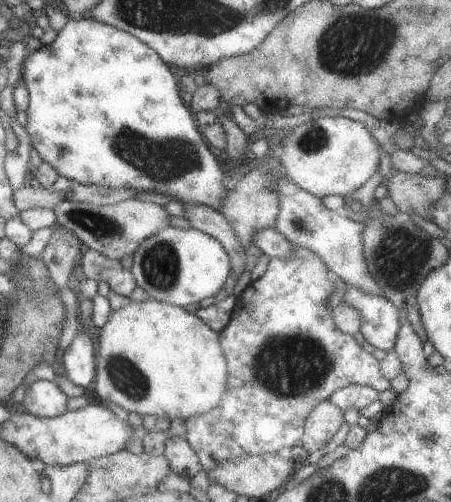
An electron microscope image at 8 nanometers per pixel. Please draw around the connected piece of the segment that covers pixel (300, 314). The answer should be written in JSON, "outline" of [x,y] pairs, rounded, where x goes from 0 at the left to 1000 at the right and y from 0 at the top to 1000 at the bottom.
{"outline":[[[647,488],[647,508],[643,516],[623,518],[605,516],[590,518],[583,532],[579,532],[570,546],[561,552],[559,562],[548,568],[539,584],[525,594],[525,606],[521,608],[521,620],[508,635],[508,643],[499,647],[494,659],[486,659],[486,683],[494,695],[494,707],[503,719],[503,779],[494,787],[494,795],[486,799],[481,811],[472,811],[468,819],[450,823],[450,827],[432,827],[430,833],[415,835],[410,839],[412,876],[419,880],[424,894],[432,898],[441,914],[441,922],[448,926],[448,934],[459,940],[468,938],[472,930],[481,930],[486,922],[503,918],[503,914],[532,910],[534,906],[592,906],[612,902],[627,894],[627,890],[650,890],[654,886],[667,886],[667,873],[674,861],[674,847],[683,827],[696,817],[701,807],[716,803],[732,795],[734,787],[758,771],[772,767],[812,767],[849,783],[856,775],[867,773],[867,759],[854,755],[845,747],[843,719],[809,699],[800,685],[792,683],[783,667],[756,663],[743,651],[736,635],[736,614],[725,608],[727,598],[738,586],[738,560],[734,560],[738,548],[734,540],[714,524],[714,518],[705,516],[705,510],[692,508],[674,494]]]}

